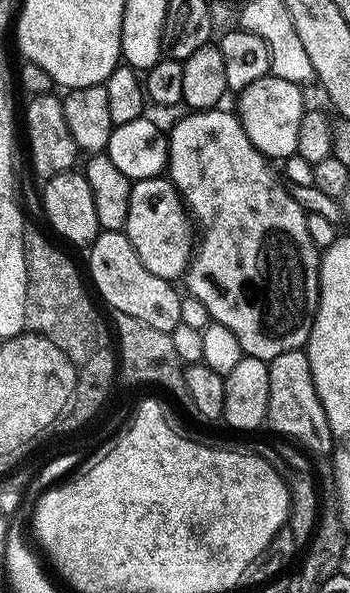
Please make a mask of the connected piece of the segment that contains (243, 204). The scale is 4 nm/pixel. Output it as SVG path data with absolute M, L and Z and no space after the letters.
M211 109L209 111L195 111L186 114L171 131L168 131L170 145L170 161L168 164L168 178L178 188L179 195L183 196L193 214L206 226L206 237L201 238L200 248L188 268L184 283L187 283L189 294L194 295L200 301L204 301L204 309L208 309L211 320L220 325L228 325L232 333L236 333L236 341L240 341L240 349L243 355L251 355L257 359L267 361L280 357L280 353L297 351L305 348L310 330L314 324L314 314L318 311L318 265L320 262L320 249L312 241L306 224L307 212L291 197L289 190L284 186L283 180L278 179L270 172L271 164L266 156L262 155L252 145L252 141L246 136L242 127L242 120L233 110Z

